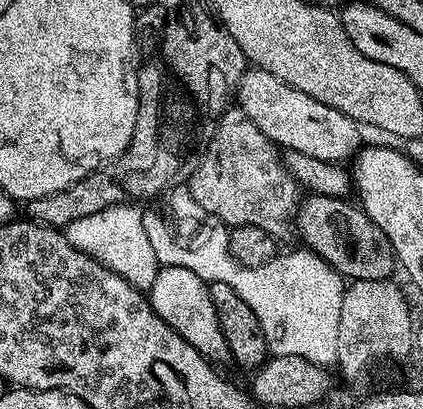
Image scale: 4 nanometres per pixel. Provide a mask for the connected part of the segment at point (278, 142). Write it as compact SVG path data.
M252 66L245 71L238 89L238 106L277 149L310 154L310 158L348 162L362 148L362 128L356 121L342 114L342 110L334 110L334 106L326 106L326 102L294 90L294 86L261 68Z

